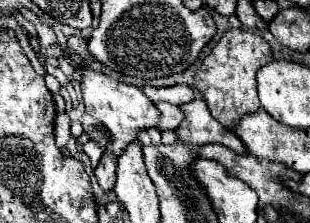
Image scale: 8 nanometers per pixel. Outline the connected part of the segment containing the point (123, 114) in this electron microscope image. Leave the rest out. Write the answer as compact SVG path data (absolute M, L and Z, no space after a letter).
M83 71L81 89L83 89L83 101L87 107L87 113L93 115L95 121L105 125L109 129L109 135L111 135L111 141L107 143L103 157L101 157L99 165L95 167L95 177L97 177L99 185L109 191L115 185L115 159L123 153L123 147L127 147L127 143L137 141L139 131L157 129L159 109L141 89L117 83L115 79L109 79L97 71Z

